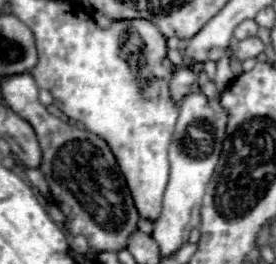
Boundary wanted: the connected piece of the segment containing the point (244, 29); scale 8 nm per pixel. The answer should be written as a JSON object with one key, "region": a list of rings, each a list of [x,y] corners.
{"region":[[[243,20],[243,22],[235,28],[233,36],[235,36],[237,40],[245,40],[245,38],[249,38],[249,36],[257,36],[257,30],[259,30],[259,26],[255,24],[255,20]]]}

